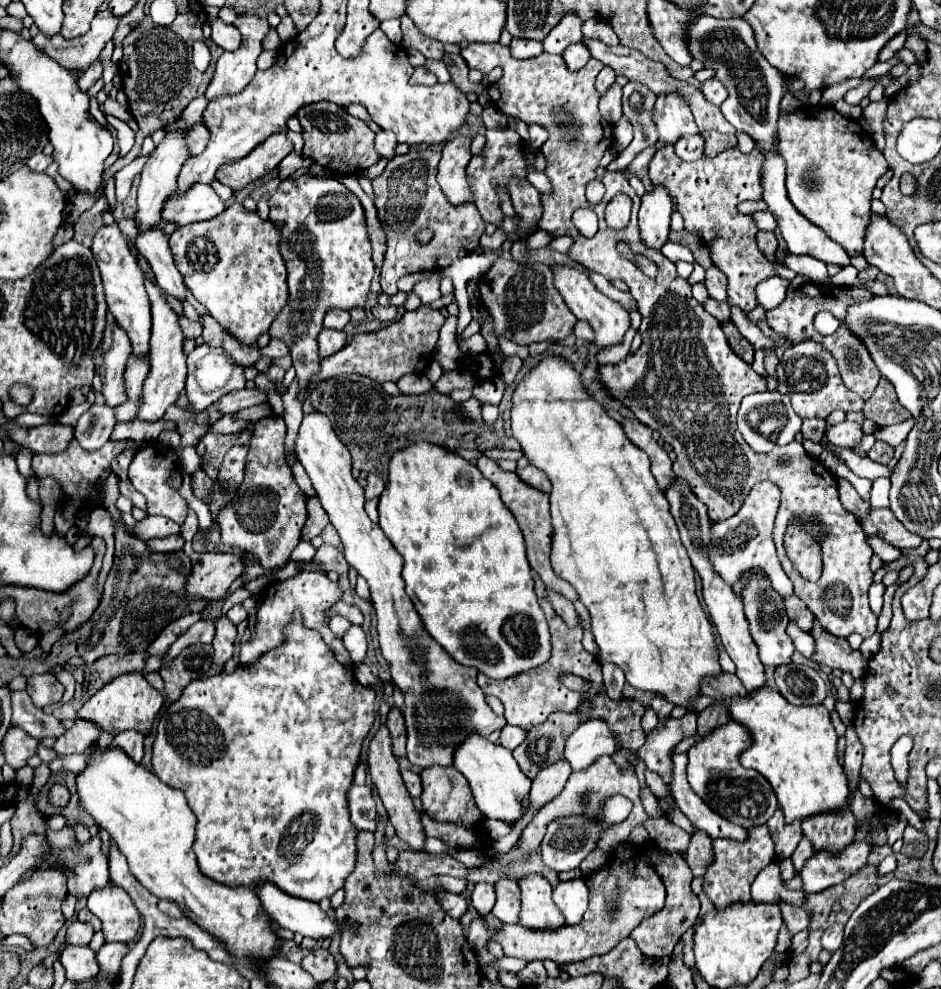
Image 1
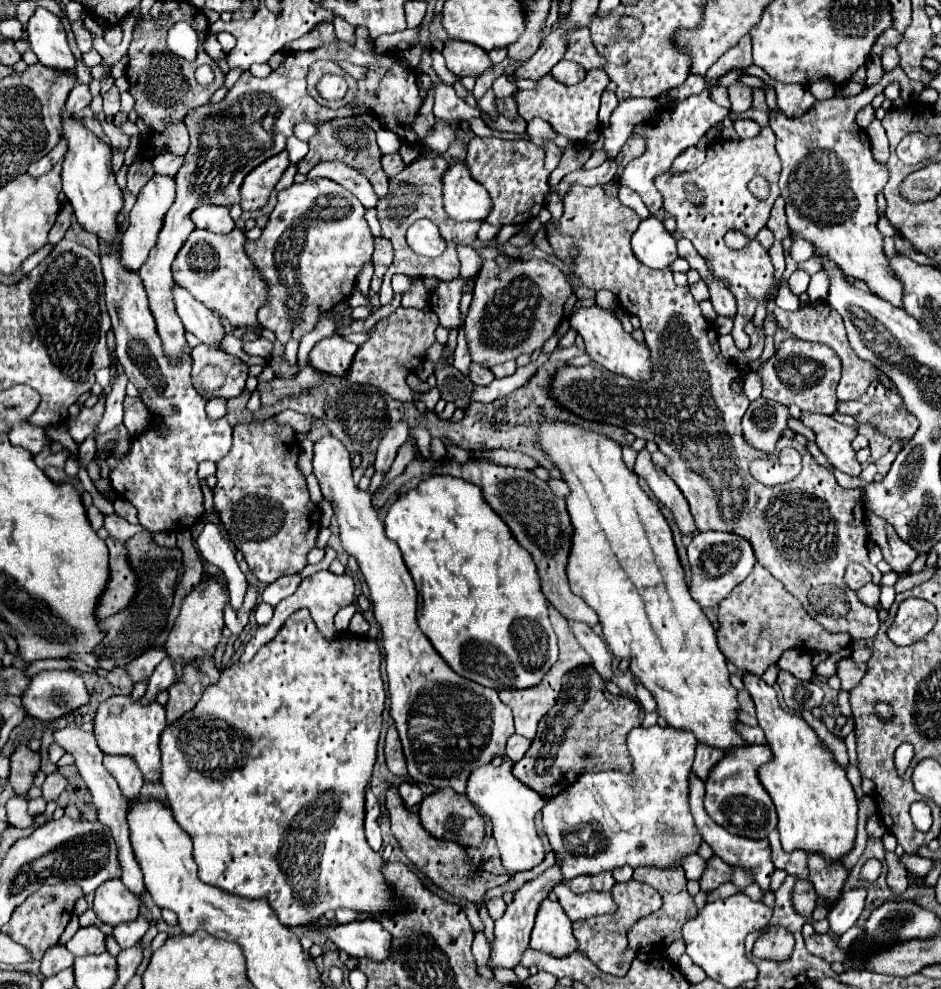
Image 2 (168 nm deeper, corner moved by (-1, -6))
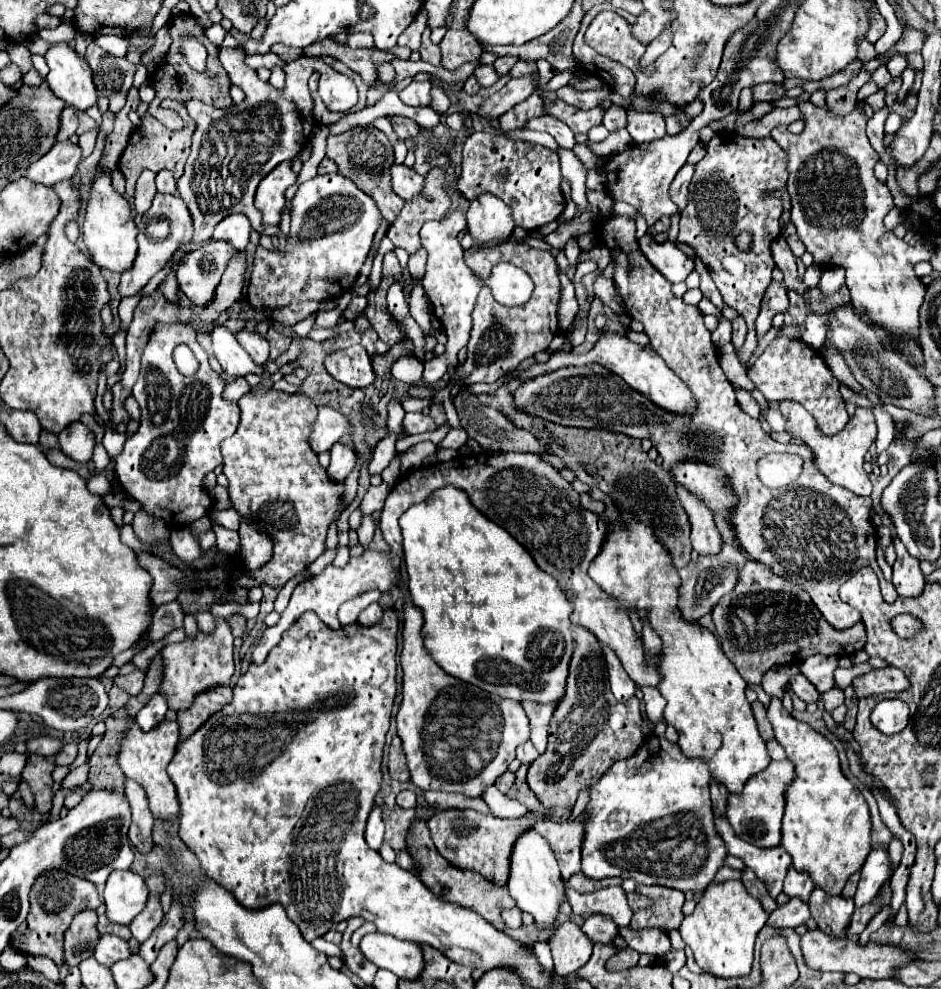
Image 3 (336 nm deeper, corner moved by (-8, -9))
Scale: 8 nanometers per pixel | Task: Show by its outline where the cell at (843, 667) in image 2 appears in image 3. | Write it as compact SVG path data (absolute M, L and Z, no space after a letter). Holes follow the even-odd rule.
M883 667L883 669L871 669L869 673L855 677L851 685L855 689L855 695L861 699L867 695L879 695L887 691L895 691L895 693L905 691L909 681L899 669Z

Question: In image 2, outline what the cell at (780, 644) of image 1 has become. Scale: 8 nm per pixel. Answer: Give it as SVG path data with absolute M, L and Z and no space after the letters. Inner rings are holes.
M796 650L784 652L784 656L778 660L778 666L782 670L788 670L790 674L794 674L800 680L810 680L814 676L812 660L810 660L810 656L804 656L804 652L796 652Z

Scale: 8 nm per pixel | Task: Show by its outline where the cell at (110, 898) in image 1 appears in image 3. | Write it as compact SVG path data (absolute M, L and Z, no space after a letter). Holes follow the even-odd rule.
M113 871L105 885L105 915L109 921L129 925L149 899L145 881L133 871Z

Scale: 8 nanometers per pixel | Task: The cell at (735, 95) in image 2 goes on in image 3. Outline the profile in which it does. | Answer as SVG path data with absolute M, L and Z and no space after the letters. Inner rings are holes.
M761 83L759 87L753 87L753 103L761 101L775 101L783 97L783 87L779 83Z

